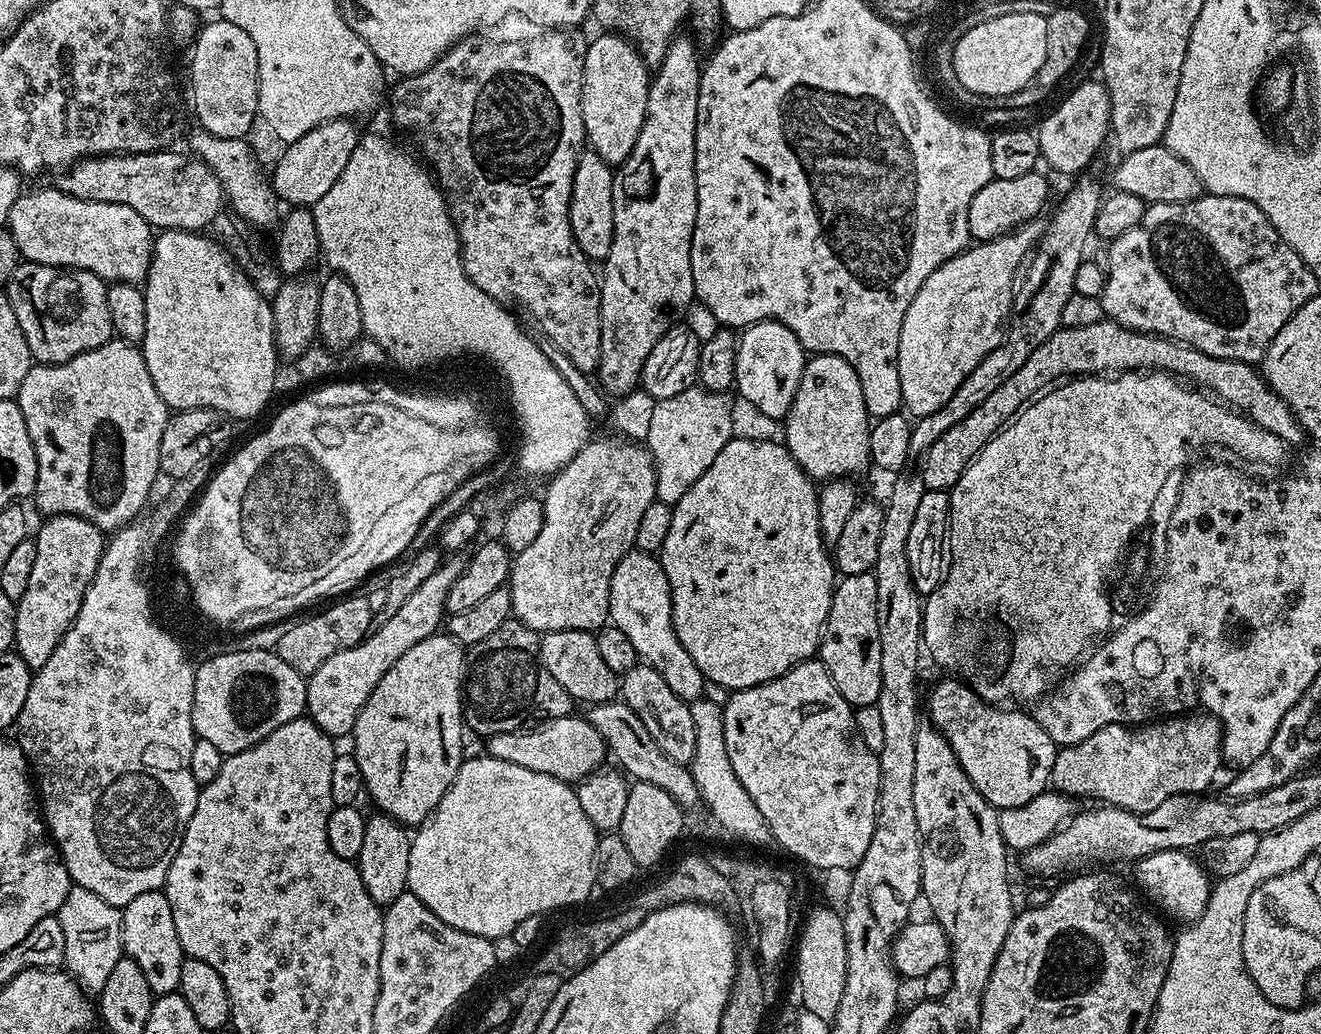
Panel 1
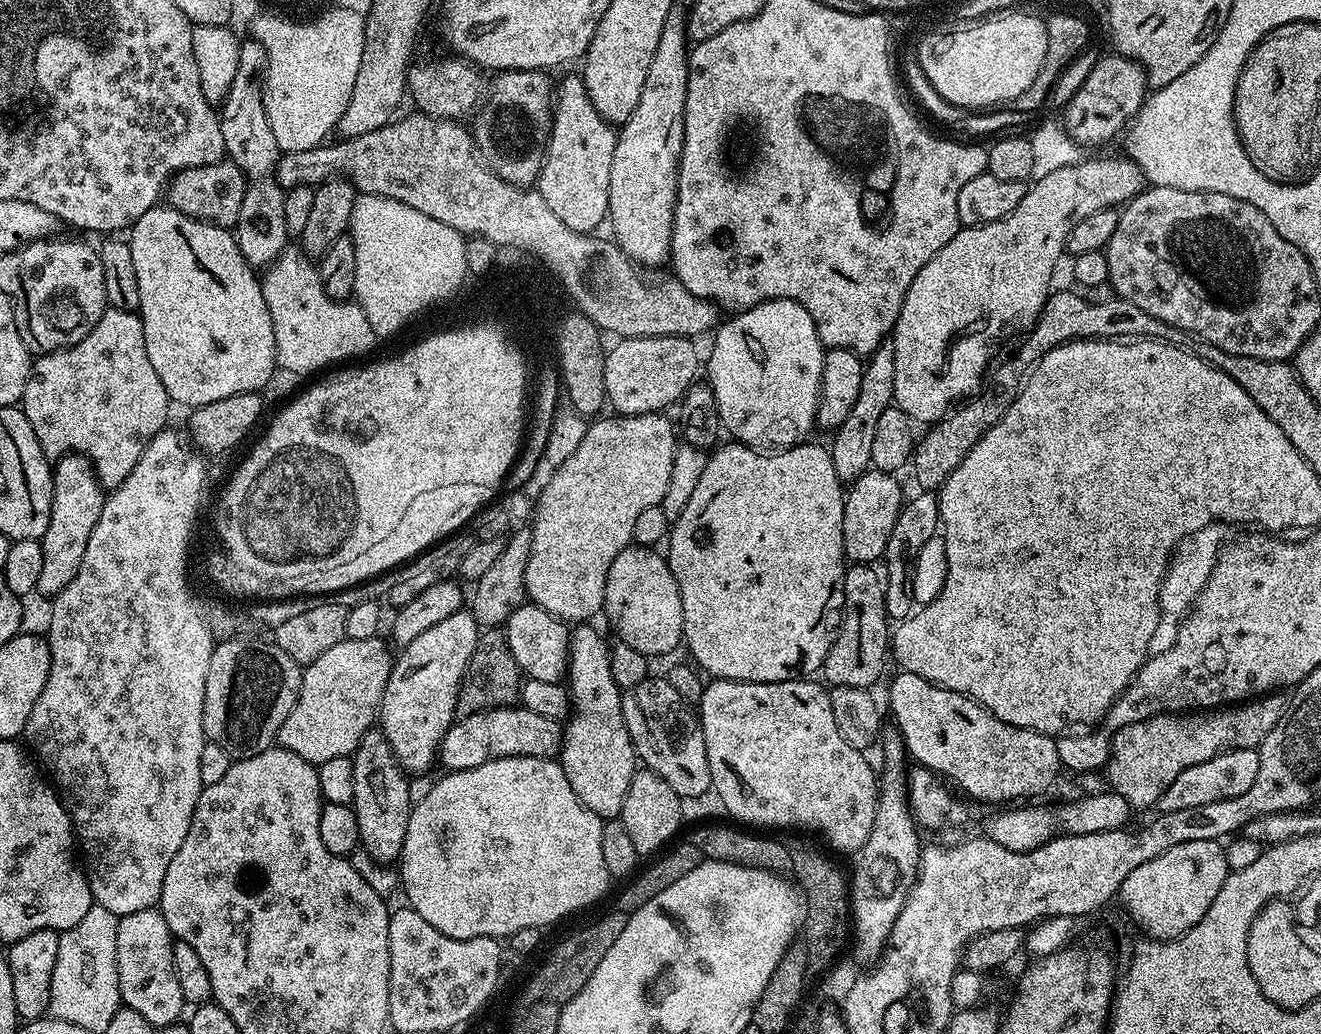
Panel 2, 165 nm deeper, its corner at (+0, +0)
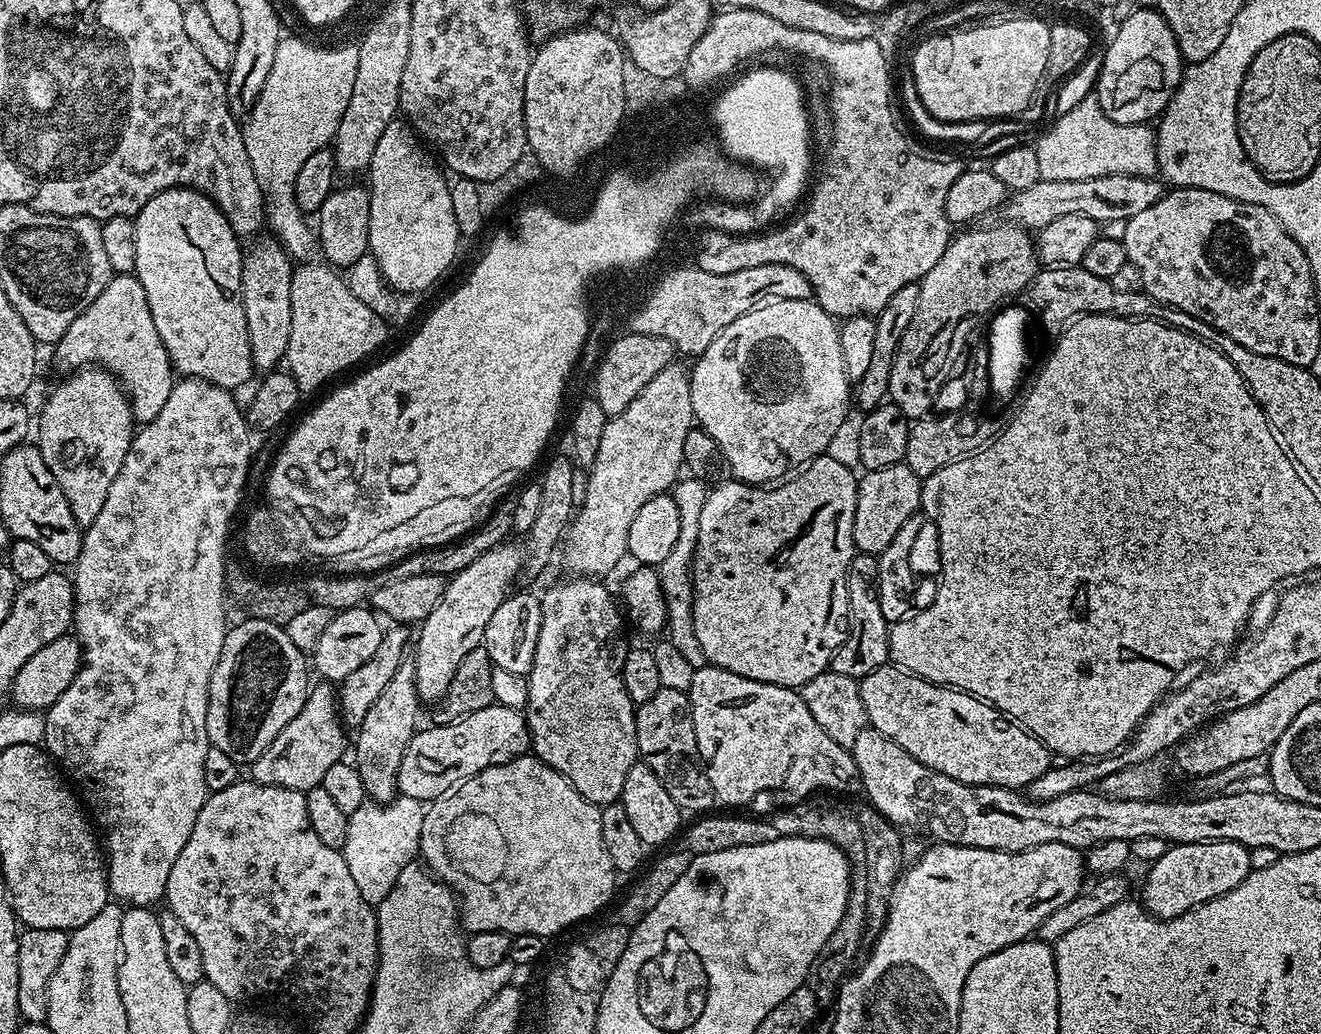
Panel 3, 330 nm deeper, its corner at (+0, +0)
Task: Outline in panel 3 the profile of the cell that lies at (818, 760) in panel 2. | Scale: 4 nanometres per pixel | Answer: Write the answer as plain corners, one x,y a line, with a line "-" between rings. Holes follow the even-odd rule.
709,666
696,669
694,682
690,682
687,693
688,701
692,707
692,717
694,718
694,738
698,738
700,757
705,762
710,778
710,786
714,786
714,794
721,805
748,804
755,796
760,796
763,792
772,792
775,788
785,788
788,792
804,792
800,794
816,794
819,793
816,792
819,788
829,788
832,792
844,792
851,784
855,785
857,783
856,763
851,751
838,746
838,742
834,742
834,738
830,738
830,734
826,734
826,730
822,730
822,726
818,726
818,722
814,722
814,714
810,714
810,706
806,706
806,702
797,689
783,688
782,686
774,686
750,678
742,678
730,670

